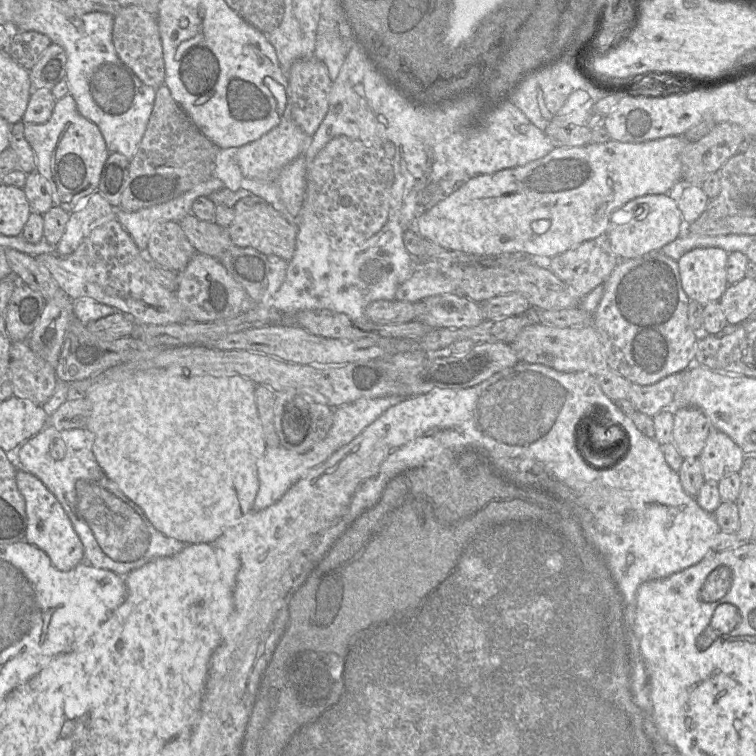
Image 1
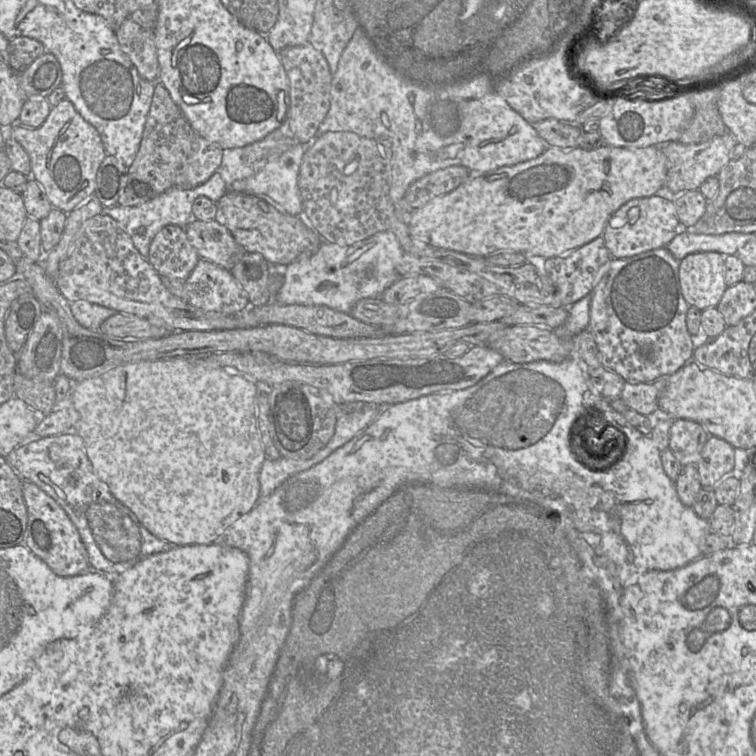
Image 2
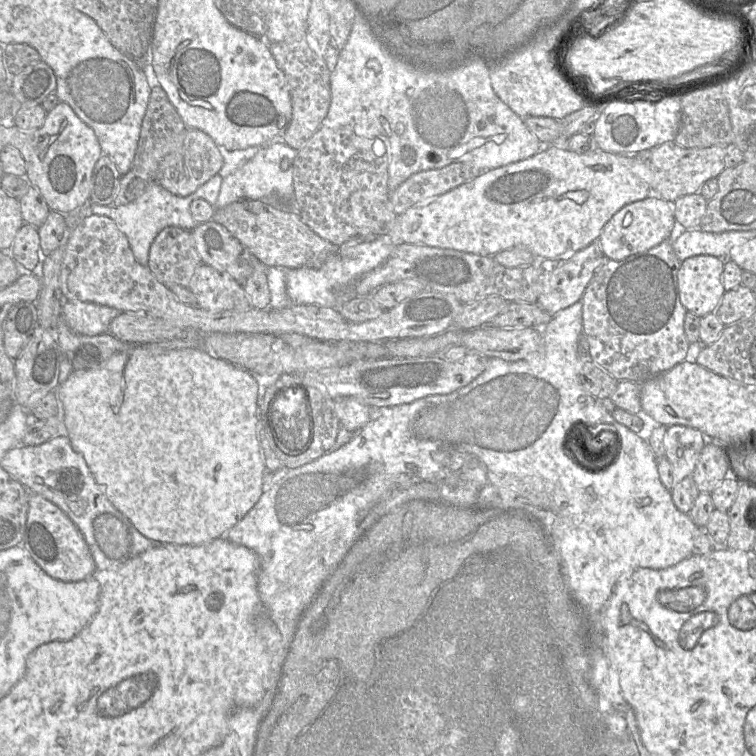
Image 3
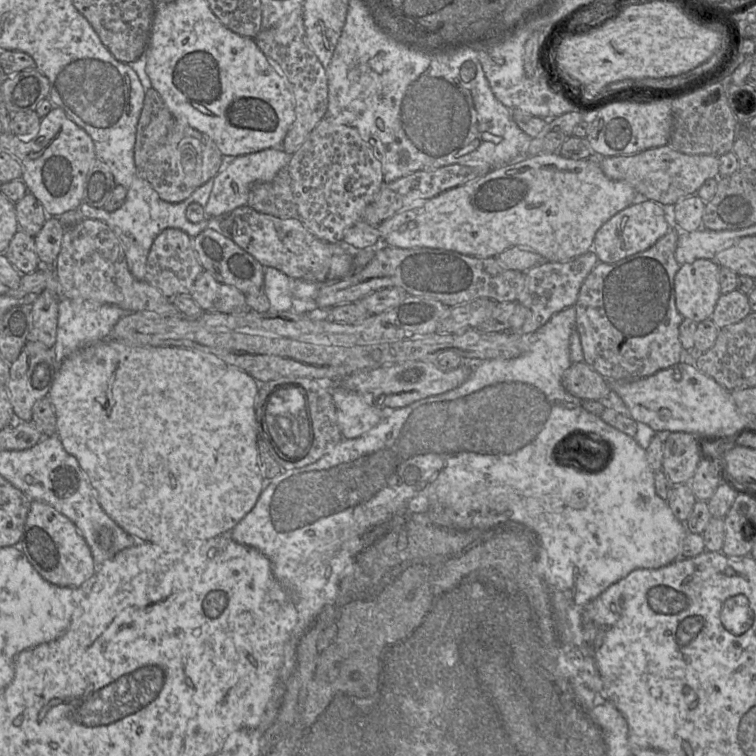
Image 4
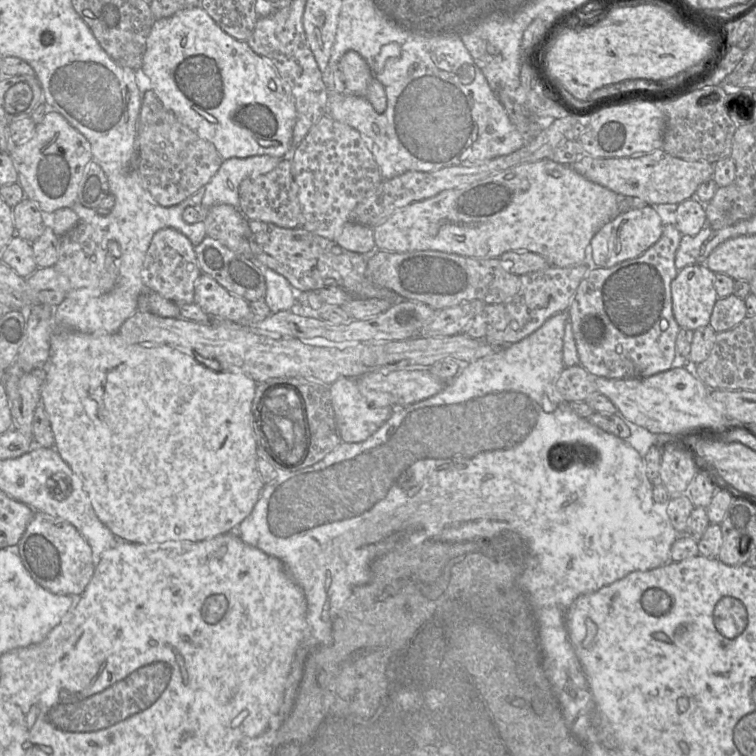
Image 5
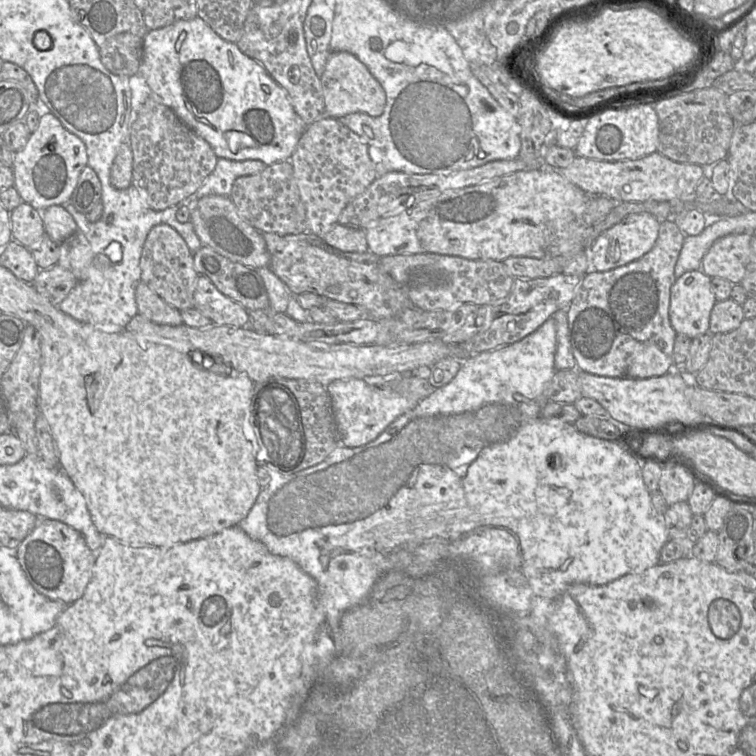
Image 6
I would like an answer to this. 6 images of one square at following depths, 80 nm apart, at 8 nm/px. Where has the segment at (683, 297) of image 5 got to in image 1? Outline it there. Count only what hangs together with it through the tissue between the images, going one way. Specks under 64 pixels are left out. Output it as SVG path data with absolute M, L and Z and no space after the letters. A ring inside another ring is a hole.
M701 247L690 250L678 260L682 287L690 300L702 306L719 301L728 287L726 265L729 253L719 247Z

